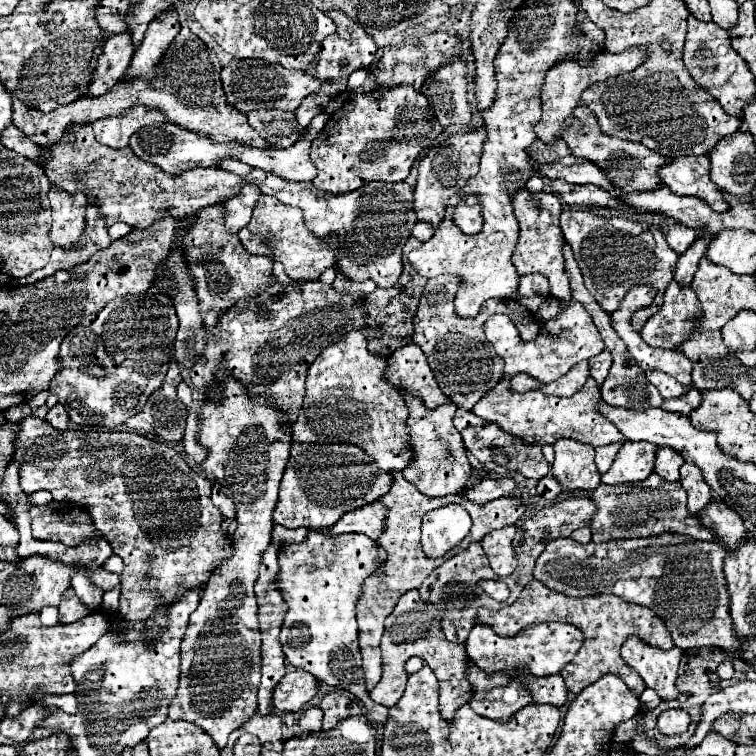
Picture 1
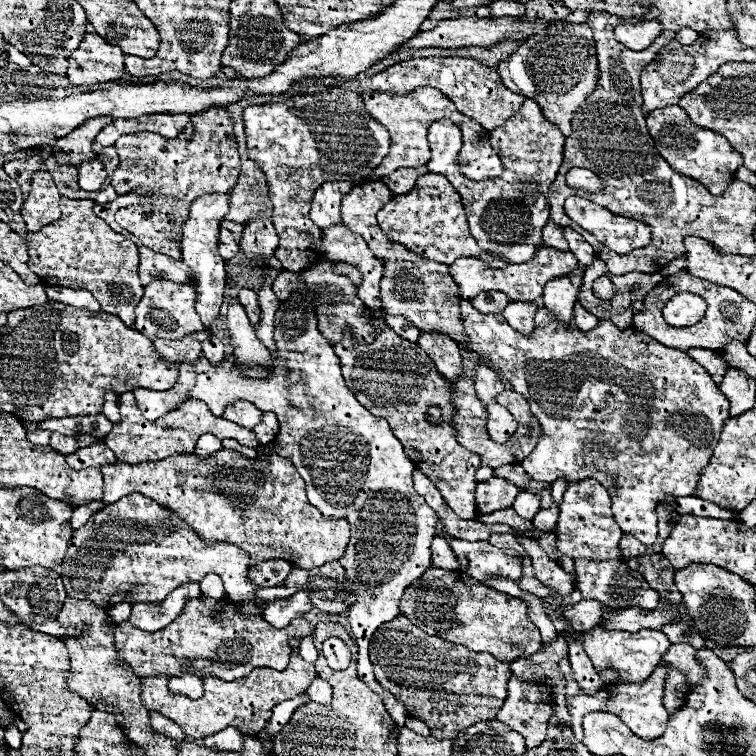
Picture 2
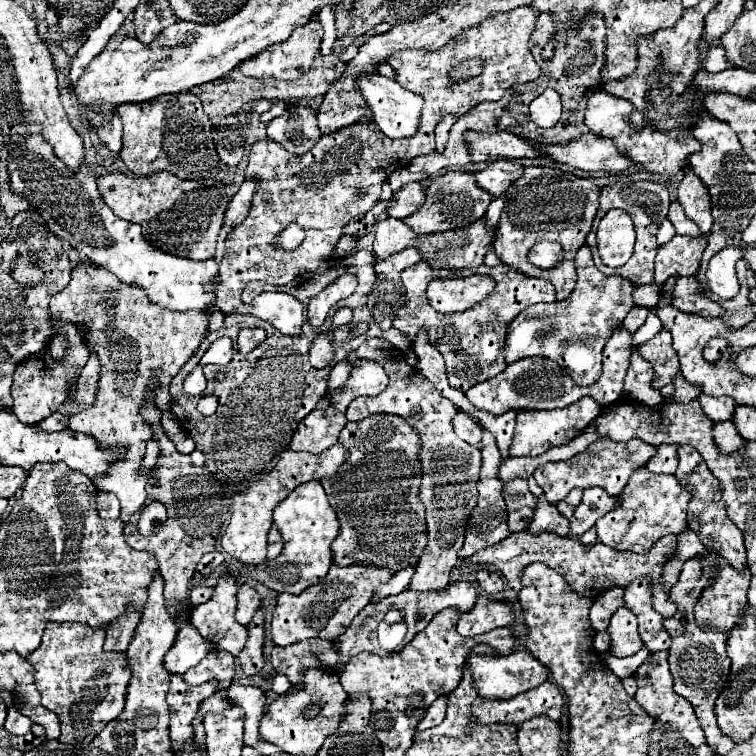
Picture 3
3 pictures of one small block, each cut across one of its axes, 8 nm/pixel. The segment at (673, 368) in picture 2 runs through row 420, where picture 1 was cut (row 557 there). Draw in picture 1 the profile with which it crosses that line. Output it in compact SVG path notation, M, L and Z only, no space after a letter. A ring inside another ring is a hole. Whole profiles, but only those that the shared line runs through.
M662 532L648 538L604 542L604 544L578 544L572 538L558 538L546 546L534 566L534 578L540 580L550 590L562 592L566 596L594 596L594 594L614 594L630 604L642 604L656 612L668 630L672 632L674 646L680 650L690 648L734 648L738 650L738 638L734 638L726 580L722 574L722 562L726 558L724 546L718 542L702 542L684 534Z

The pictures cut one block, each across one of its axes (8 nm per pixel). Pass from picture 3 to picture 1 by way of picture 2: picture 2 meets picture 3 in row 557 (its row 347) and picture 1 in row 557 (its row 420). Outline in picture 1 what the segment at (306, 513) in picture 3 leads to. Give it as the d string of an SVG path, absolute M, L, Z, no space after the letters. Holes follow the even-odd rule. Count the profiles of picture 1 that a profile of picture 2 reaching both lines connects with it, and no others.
M310 532L300 544L280 548L280 576L278 584L288 604L286 620L280 632L280 644L286 660L310 674L320 682L352 692L368 710L368 714L384 724L388 710L370 700L362 658L358 648L356 604L362 594L362 584L368 576L376 574L386 562L386 550L362 534L330 536L324 532Z

